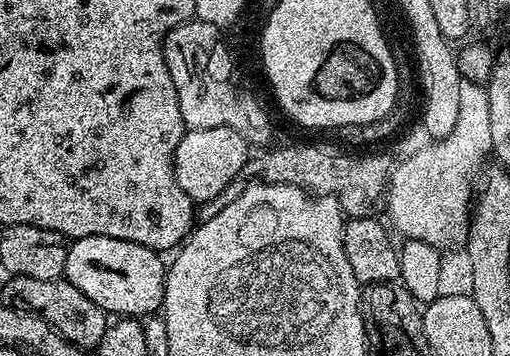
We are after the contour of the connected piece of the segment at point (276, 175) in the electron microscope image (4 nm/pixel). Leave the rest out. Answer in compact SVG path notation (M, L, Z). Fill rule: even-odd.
M278 146L275 150L266 150L263 154L247 157L244 168L240 168L240 172L236 172L236 176L232 176L228 188L224 188L224 192L220 192L220 196L212 196L212 200L201 203L196 210L196 218L198 222L207 222L212 220L212 216L220 213L220 208L224 208L228 204L232 204L232 200L236 200L255 182L267 182L268 184L292 184L299 186L301 190L307 194L320 195L329 194L342 205L342 213L347 219L351 218L369 218L375 213L374 209L381 207L384 202L384 195L388 190L388 166L381 162L374 154L358 155L358 152L350 152L354 154L345 154L345 149L333 150L330 146Z

